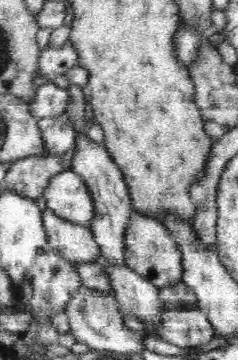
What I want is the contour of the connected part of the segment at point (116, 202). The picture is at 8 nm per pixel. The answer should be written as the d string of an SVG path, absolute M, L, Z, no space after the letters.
M86 135L76 136L72 153L72 169L83 178L88 192L91 193L92 204L95 206L95 218L92 218L90 226L95 242L99 245L103 257L106 257L109 263L125 266L124 227L127 226L127 220L131 218L134 210L123 173L109 156L104 145L93 142Z

